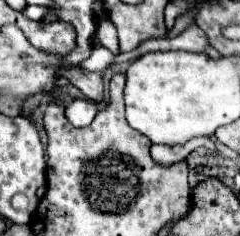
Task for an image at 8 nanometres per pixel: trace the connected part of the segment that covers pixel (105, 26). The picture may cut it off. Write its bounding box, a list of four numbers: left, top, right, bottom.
[97,17,119,53]

